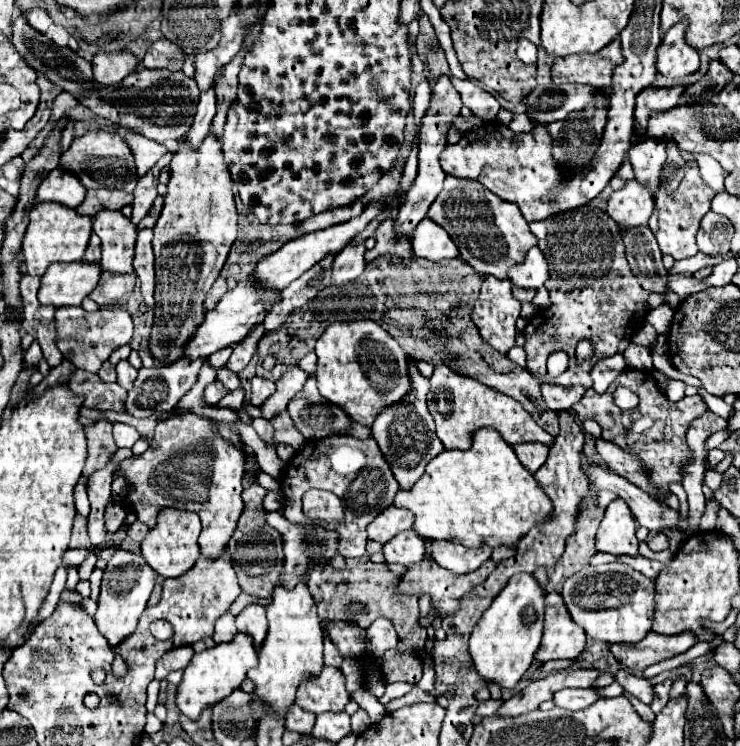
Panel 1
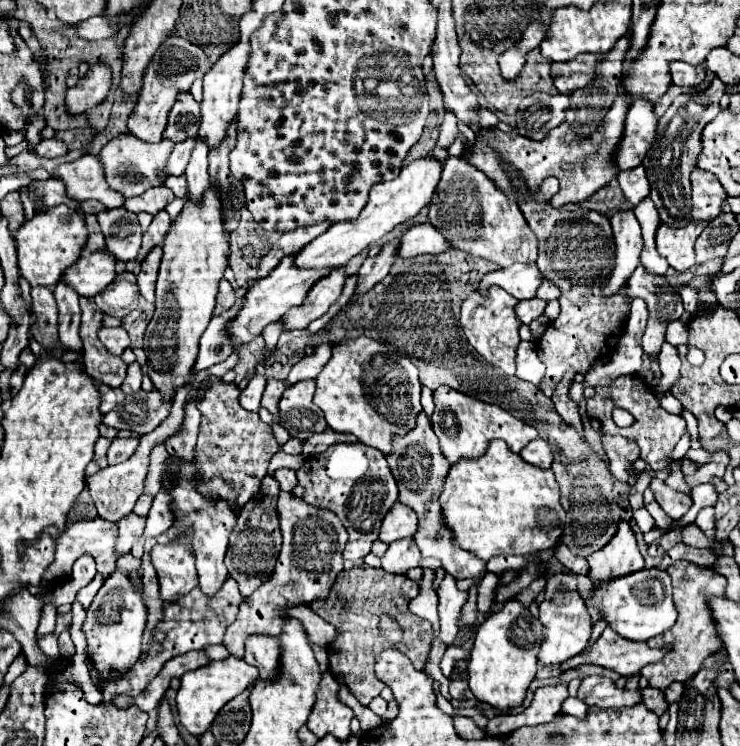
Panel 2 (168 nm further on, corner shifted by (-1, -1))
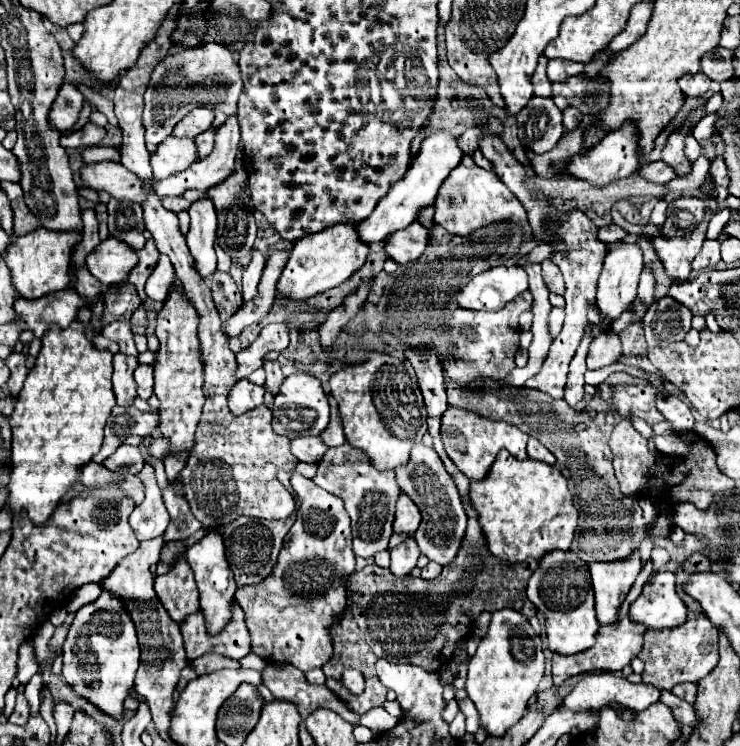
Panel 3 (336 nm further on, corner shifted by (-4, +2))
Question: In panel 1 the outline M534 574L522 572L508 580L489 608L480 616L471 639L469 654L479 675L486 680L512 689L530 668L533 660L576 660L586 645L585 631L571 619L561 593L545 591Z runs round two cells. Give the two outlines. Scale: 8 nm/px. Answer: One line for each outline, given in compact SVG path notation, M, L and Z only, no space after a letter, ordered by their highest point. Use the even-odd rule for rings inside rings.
M522 572L511 576L480 616L469 640L469 654L479 675L506 689L512 689L521 678L525 678L544 633L545 597L548 592L533 575Z
M549 591L545 597L544 633L534 659L540 663L548 660L576 660L582 657L586 645L585 631L571 619L561 593Z

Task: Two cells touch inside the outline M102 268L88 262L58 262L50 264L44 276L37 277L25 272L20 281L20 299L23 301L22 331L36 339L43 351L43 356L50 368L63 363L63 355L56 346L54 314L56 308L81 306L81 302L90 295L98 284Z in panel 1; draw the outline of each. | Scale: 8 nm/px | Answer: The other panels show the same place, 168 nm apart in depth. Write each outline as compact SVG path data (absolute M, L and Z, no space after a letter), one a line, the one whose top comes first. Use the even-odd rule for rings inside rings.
M85 261L50 264L44 276L40 277L39 302L47 306L56 306L56 308L81 306L81 302L95 289L101 273L100 265L89 264Z
M25 272L20 281L20 299L23 301L22 331L36 339L50 368L63 363L63 355L56 346L54 314L56 306L40 304L38 290L40 277Z

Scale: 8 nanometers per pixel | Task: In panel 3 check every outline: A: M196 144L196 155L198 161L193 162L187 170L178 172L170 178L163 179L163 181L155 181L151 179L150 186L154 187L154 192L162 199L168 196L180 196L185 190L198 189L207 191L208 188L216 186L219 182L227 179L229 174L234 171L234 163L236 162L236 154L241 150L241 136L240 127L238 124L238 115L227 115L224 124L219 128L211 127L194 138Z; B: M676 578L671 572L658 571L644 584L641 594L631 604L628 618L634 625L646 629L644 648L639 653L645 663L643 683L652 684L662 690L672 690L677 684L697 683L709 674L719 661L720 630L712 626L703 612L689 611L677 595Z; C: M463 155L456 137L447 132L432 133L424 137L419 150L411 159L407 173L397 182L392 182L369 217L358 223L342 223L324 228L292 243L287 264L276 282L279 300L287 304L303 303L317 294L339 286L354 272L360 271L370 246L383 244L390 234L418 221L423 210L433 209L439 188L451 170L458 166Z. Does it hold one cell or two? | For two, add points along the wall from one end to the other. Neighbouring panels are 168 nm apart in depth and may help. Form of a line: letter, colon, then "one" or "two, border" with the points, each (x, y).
A: two, border (214, 128), (212, 149), (198, 159)
B: two, border (688, 610), (685, 621), (681, 625), (660, 630), (654, 628), (647, 630)
C: two, border (356, 223), (355, 233), (357, 237), (369, 246)

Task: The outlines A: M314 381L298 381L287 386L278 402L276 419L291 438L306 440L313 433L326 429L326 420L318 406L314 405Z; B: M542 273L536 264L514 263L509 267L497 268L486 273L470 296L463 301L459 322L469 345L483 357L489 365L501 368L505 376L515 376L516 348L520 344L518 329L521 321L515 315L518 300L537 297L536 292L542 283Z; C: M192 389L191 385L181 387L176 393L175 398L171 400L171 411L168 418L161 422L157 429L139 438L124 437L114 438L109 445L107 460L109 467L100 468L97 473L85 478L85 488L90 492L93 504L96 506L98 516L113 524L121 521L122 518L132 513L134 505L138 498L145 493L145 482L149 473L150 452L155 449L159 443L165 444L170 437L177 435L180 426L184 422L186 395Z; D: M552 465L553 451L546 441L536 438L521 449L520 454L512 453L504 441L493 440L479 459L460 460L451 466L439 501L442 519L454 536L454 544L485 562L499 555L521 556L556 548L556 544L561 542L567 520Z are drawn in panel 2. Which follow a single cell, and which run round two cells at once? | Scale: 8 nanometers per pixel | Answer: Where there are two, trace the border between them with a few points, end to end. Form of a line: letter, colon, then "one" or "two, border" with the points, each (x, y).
A: one
B: two, border (477, 291), (483, 295), (493, 285), (496, 285), (503, 288), (517, 300)
C: two, border (139, 438), (135, 451), (129, 457), (109, 466)
D: two, border (518, 456), (535, 466), (550, 468)

